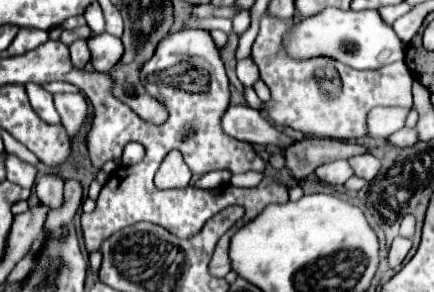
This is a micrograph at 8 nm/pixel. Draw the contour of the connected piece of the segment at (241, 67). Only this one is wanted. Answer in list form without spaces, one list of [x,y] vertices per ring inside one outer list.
[[[245,57],[237,63],[237,77],[245,87],[251,87],[259,79],[259,69],[253,57]]]

